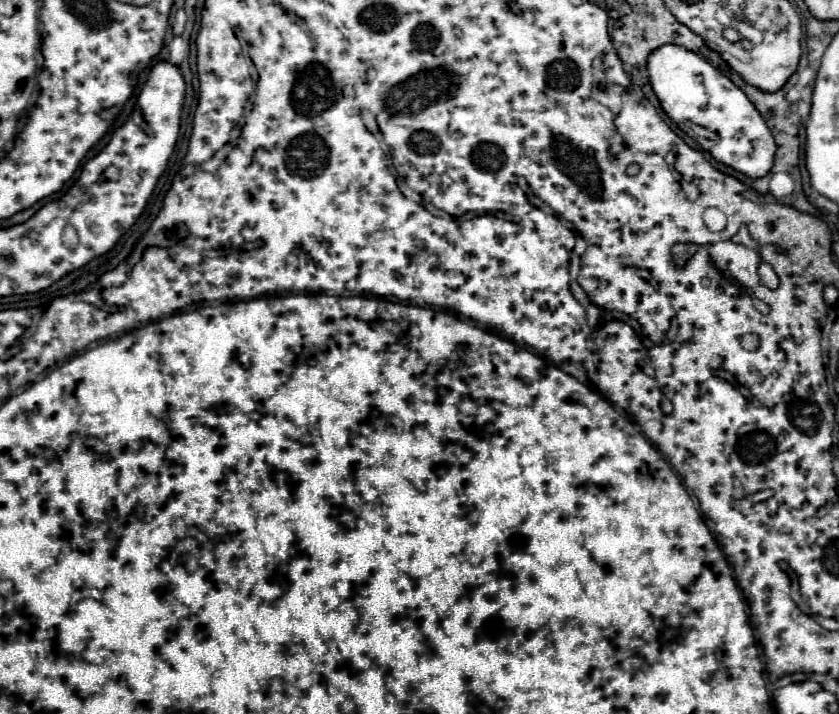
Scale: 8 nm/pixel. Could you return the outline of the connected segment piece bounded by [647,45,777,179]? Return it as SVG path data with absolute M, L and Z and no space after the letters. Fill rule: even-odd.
M663 45L655 49L649 55L647 69L649 69L651 87L663 111L669 115L673 123L677 125L693 123L717 135L715 139L705 139L697 137L689 127L683 127L695 141L699 141L699 145L707 153L711 153L713 159L753 179L765 177L771 171L777 147L765 119L759 115L759 111L747 99L747 95L719 69L707 63L701 55L687 51L679 45Z

